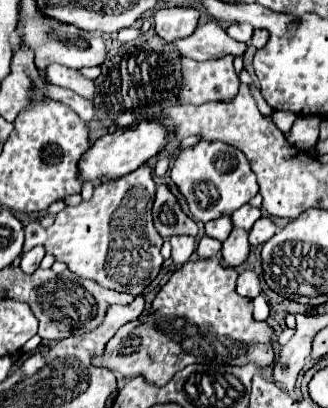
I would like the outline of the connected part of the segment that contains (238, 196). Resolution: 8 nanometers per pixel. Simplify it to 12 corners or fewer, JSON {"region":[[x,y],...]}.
{"region":[[221,141],[183,149],[171,181],[201,223],[259,191],[247,157]]}

